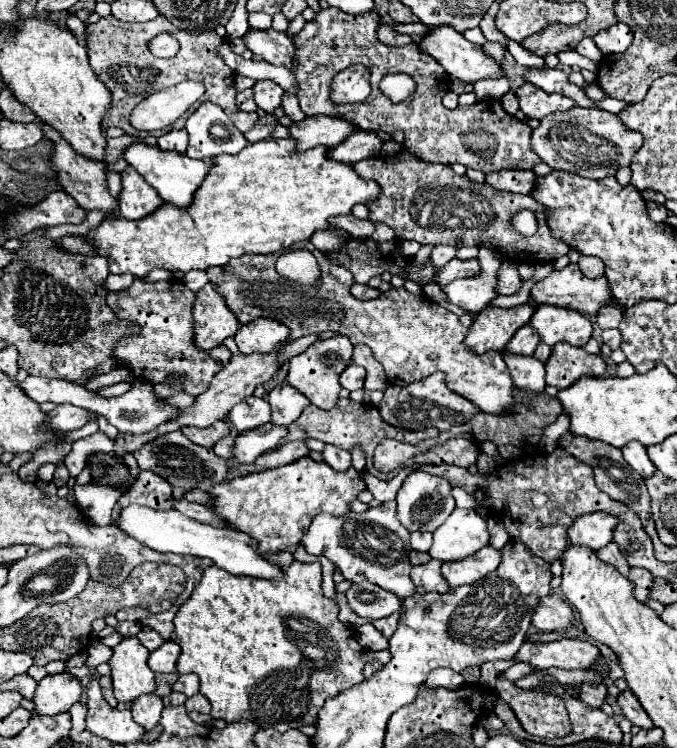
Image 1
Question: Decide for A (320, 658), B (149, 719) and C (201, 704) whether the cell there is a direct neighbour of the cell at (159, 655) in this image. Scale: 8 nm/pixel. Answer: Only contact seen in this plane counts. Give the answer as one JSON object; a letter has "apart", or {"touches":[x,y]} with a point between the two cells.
{"A":{"touches":[179,653]},"B":"apart","C":"apart"}

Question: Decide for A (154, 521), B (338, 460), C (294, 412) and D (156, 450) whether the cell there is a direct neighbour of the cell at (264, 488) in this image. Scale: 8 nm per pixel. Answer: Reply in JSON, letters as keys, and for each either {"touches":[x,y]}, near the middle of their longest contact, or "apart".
{"A":{"touches":[249,536]},"B":{"touches":[335,469]},"C":"apart","D":{"touches":[216,484]}}

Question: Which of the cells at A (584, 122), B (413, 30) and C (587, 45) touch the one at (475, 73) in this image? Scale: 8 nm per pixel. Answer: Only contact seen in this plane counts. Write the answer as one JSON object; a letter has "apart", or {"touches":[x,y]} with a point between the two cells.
{"A":"apart","B":{"touches":[424,34]},"C":"apart"}

